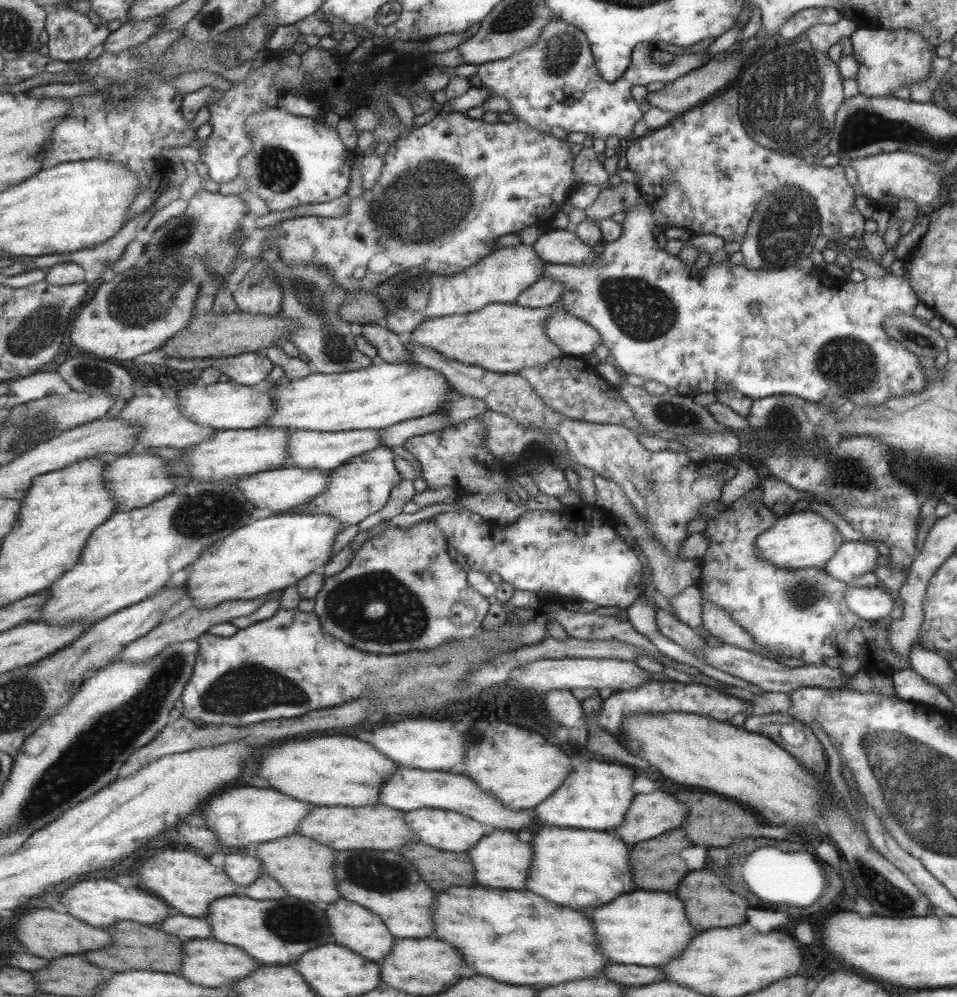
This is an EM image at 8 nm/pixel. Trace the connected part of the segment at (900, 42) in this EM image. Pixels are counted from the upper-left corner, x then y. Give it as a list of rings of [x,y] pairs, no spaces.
[[[860,27],[850,37],[854,46],[855,59],[860,65],[858,76],[859,93],[869,96],[894,96],[898,87],[909,88],[913,82],[919,82],[927,78],[932,69],[932,59],[934,59],[934,48],[918,33],[909,29],[899,30],[873,30]]]

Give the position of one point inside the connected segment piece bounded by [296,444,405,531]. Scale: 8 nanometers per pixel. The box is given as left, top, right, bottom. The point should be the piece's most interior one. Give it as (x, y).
(359, 489)

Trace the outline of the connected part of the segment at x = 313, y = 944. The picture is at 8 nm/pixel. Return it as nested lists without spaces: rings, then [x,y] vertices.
[[[241,893],[216,900],[208,919],[214,926],[214,936],[218,940],[246,948],[246,952],[256,960],[264,964],[294,964],[306,952],[318,948],[318,942],[336,942],[326,912],[326,905],[312,904],[297,896],[287,896],[282,900],[256,900]]]

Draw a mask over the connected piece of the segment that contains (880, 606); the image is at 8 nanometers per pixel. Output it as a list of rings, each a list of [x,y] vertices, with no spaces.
[[[849,584],[848,589],[844,591],[844,600],[846,604],[850,606],[850,610],[856,614],[859,618],[866,621],[876,622],[879,618],[888,618],[891,611],[896,604],[896,598],[890,594],[887,594],[883,590],[883,585],[874,587],[855,587]]]

